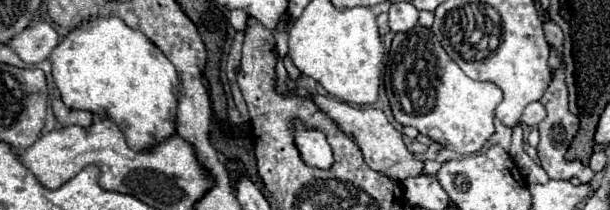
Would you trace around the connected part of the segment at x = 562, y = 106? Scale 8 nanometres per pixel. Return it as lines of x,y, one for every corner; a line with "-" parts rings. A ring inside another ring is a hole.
560,67
560,69
554,73
554,77
552,77
552,81
550,81
550,85
548,85
548,89
546,89
546,93
542,95
540,103
542,103
542,105
546,107
546,111
548,111
546,119
538,125
538,129
540,129
538,157
540,157
540,165
544,167
544,171
548,173
550,179
572,179
572,177
578,177
582,183
592,181
592,175
594,175
594,173
584,173
584,171
586,171
586,165
584,165
584,163
580,163
580,161
568,161
568,159
564,157
566,151
568,151
570,141
574,139
574,135
576,135
576,131
578,131
578,117
568,111
568,91
566,91
566,83
564,83
564,67

